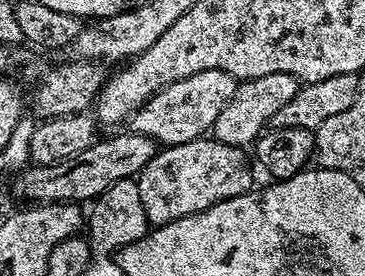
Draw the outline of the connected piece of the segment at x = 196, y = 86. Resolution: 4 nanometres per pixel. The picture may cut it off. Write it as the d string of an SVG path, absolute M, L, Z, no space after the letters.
M206 70L185 80L177 80L161 92L157 92L141 108L137 108L129 119L130 133L149 136L160 147L185 144L194 138L202 138L212 129L225 104L233 97L237 79L229 72Z

